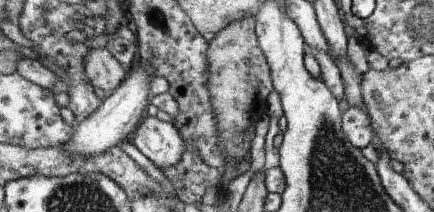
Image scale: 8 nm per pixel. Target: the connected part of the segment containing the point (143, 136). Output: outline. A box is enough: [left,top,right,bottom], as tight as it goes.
[131,115,186,168]

